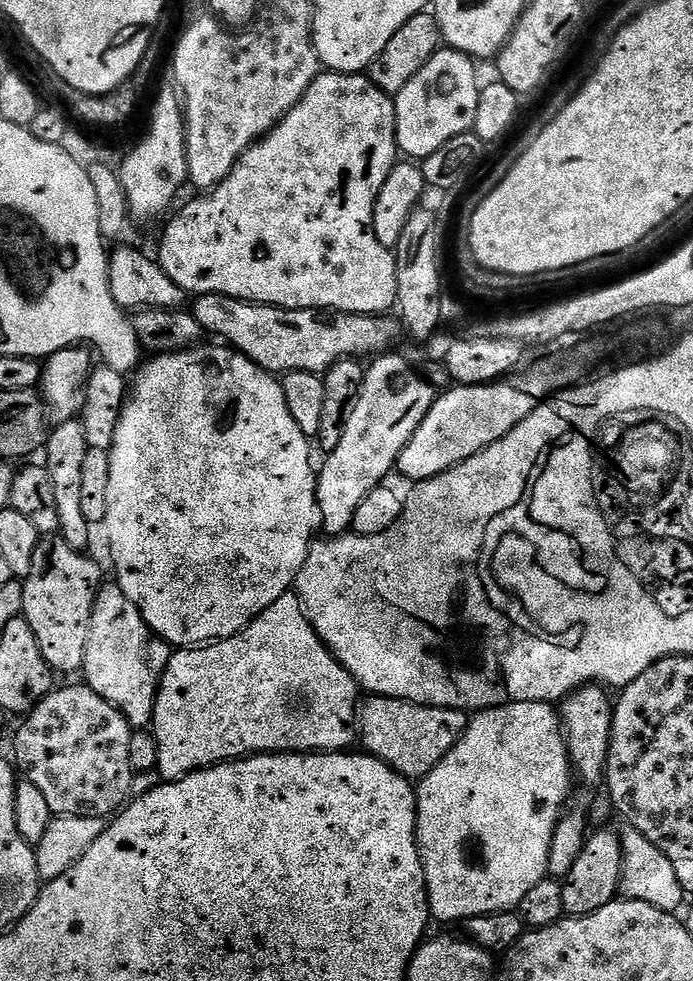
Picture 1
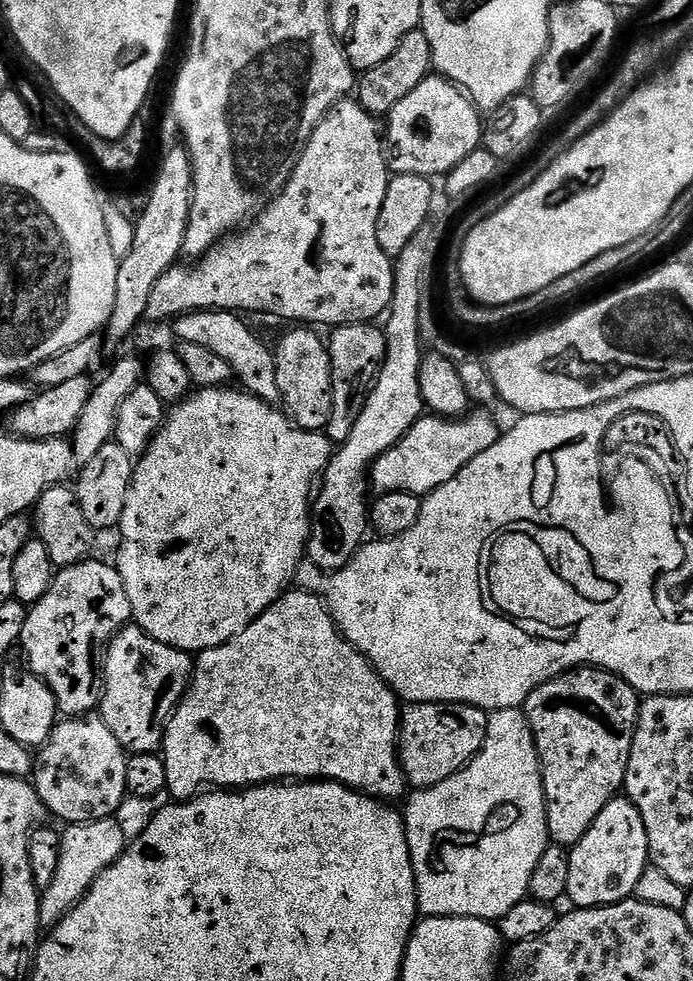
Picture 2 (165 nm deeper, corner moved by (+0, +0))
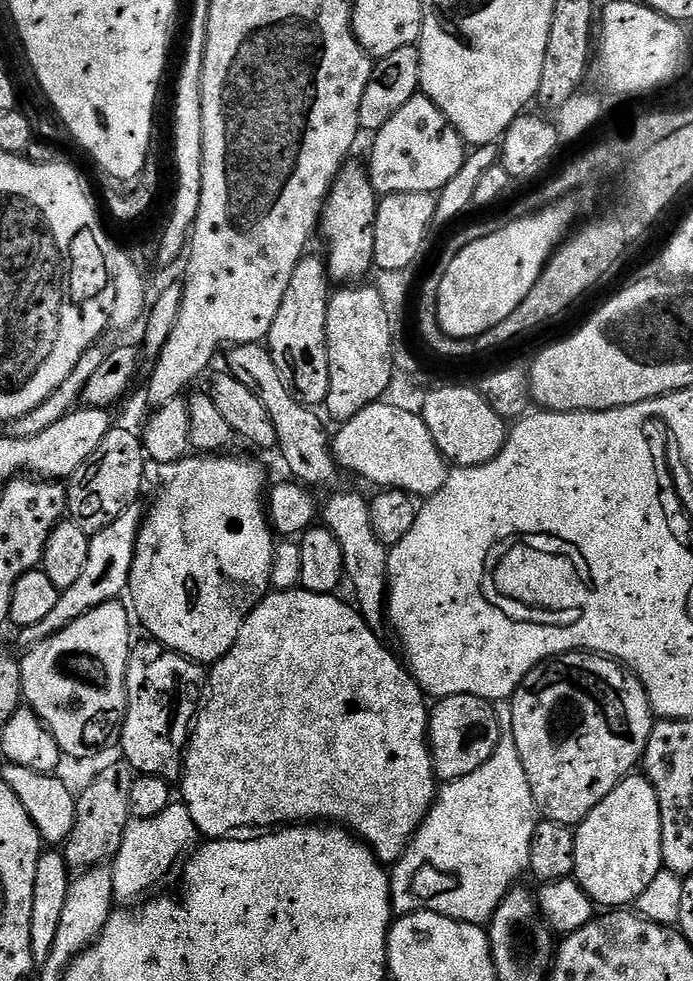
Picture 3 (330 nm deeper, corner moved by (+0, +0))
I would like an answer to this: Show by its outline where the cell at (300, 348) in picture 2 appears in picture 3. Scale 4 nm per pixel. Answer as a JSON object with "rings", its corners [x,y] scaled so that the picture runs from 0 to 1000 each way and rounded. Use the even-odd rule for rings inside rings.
{"rings":[[[450,259],[440,260],[418,279],[418,292],[407,300],[407,312],[401,312],[395,332],[390,332],[384,344],[387,360],[395,365],[395,373],[401,373],[401,381],[407,381],[407,389],[413,389],[413,398],[418,398],[418,406],[446,414],[466,413],[476,398],[476,361],[470,353],[473,290],[476,282],[463,262],[460,265]]]}

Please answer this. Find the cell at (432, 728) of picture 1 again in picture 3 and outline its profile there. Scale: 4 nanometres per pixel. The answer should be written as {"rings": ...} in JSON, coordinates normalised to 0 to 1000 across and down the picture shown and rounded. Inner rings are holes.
{"rings":[[[678,707],[633,710],[618,728],[618,761],[623,764],[623,780],[635,797],[672,793],[690,781],[701,781],[724,749],[724,740],[709,717]]]}

